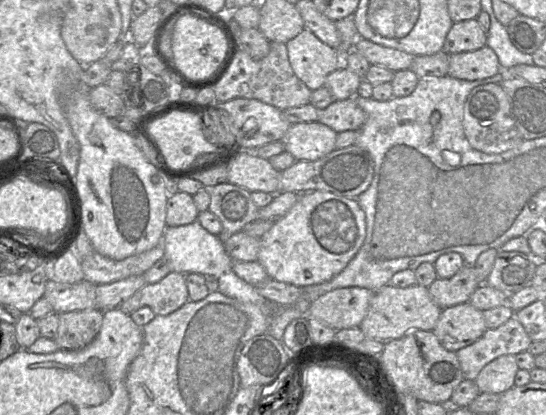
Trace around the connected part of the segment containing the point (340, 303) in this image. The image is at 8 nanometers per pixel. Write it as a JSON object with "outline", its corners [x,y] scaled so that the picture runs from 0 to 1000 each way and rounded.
{"outline":[[[661,692],[603,701],[568,733],[562,761],[597,778],[615,798],[658,788],[687,704]]]}

